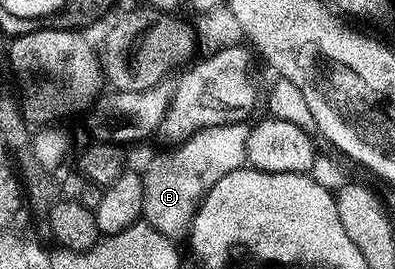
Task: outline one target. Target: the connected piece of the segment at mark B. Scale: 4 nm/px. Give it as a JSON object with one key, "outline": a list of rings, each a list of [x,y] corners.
{"outline":[[[247,122],[243,123],[223,123],[207,127],[201,131],[196,131],[188,139],[179,140],[169,151],[164,151],[161,155],[156,155],[148,163],[148,168],[143,168],[144,177],[144,213],[143,222],[149,223],[151,227],[158,229],[160,233],[173,241],[180,241],[189,234],[192,218],[196,215],[196,210],[200,207],[200,202],[204,200],[204,194],[222,177],[231,171],[238,171],[245,166],[248,154],[246,153],[246,143],[250,127]]]}

